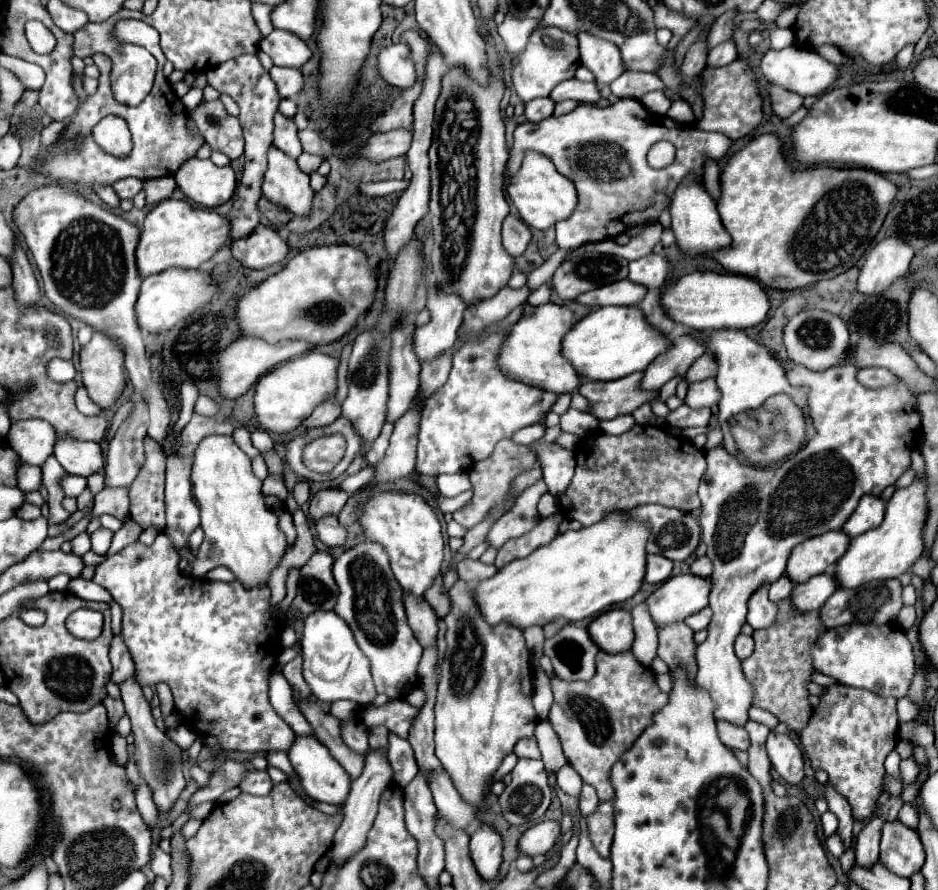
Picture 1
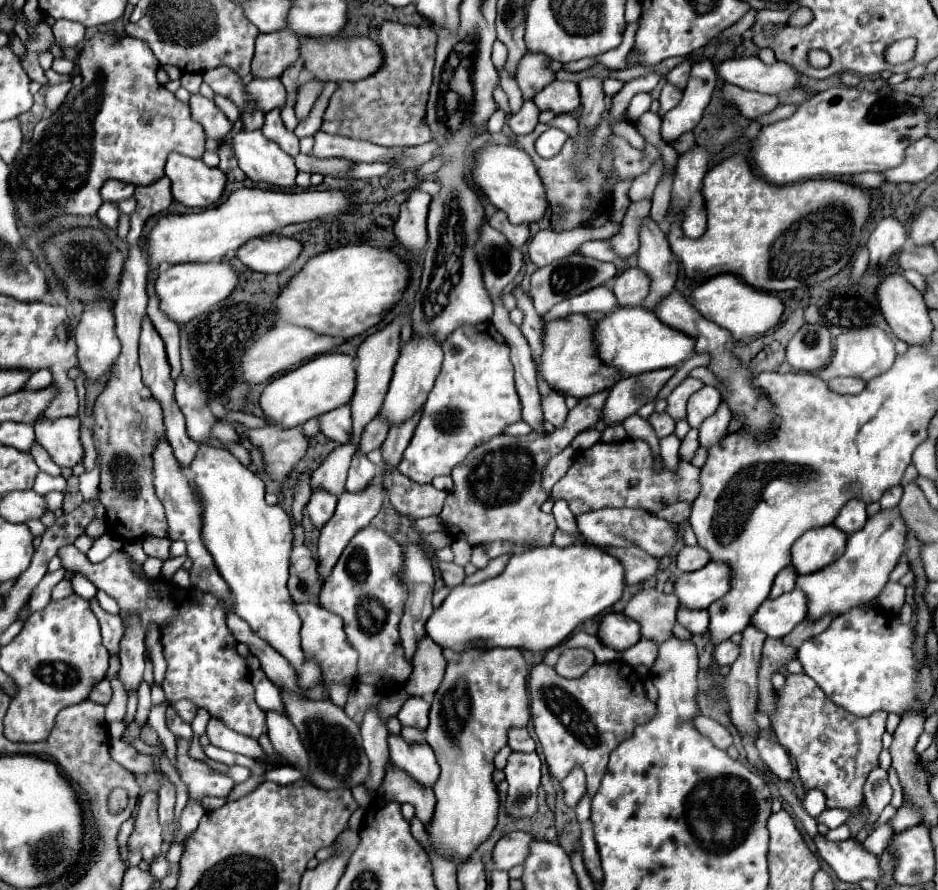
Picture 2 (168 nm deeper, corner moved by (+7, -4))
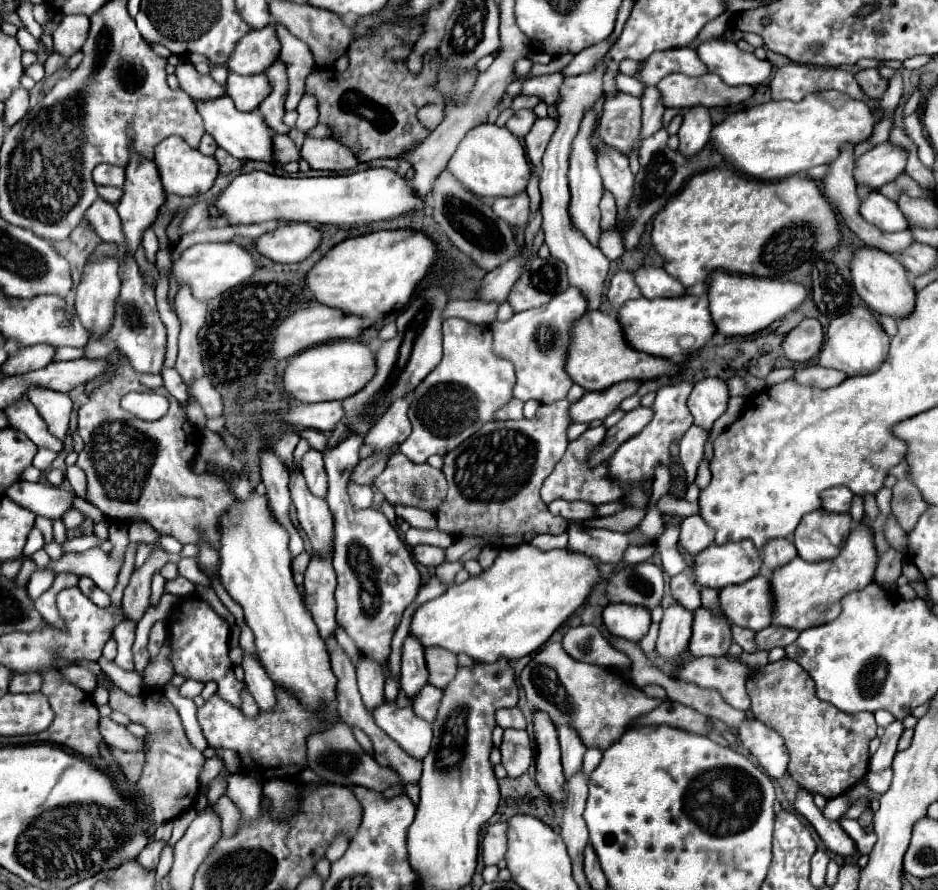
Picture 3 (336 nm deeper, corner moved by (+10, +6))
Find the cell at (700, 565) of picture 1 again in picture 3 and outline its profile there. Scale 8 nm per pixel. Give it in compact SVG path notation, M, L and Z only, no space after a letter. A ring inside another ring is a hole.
M689 516L681 524L681 536L679 542L691 552L699 554L707 546L713 544L713 530L705 524L701 516Z

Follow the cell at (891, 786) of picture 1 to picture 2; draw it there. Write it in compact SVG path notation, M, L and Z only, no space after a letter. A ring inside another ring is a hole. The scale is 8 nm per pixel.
M876 768L870 772L866 784L864 784L864 804L870 810L864 828L874 828L878 822L882 810L890 804L892 800L892 788L888 784L888 774L882 768Z

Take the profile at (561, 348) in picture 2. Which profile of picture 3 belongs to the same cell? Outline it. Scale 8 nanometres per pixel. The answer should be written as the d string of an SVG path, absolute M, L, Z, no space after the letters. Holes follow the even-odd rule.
M599 310L583 314L571 332L573 332L571 334L573 344L569 346L569 358L567 358L565 370L569 372L571 380L583 386L587 392L591 390L599 392L623 380L647 382L647 380L655 380L661 376L673 378L683 370L683 364L677 364L673 360L663 360L657 356L649 356L645 352L637 352L635 348L631 348L625 340L621 322Z

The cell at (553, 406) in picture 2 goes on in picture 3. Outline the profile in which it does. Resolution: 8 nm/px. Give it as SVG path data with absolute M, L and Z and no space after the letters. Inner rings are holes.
M567 288L565 292L557 294L549 304L523 310L513 314L507 322L493 322L493 352L499 354L499 358L509 358L515 366L515 388L513 396L527 402L537 400L541 404L551 404L557 400L563 400L573 386L571 376L565 372L565 360L567 360L567 348L571 340L571 326L585 314L587 302L579 290Z

